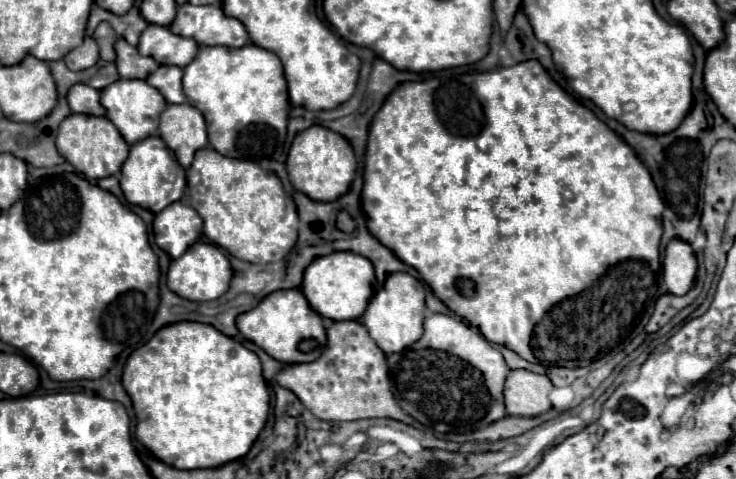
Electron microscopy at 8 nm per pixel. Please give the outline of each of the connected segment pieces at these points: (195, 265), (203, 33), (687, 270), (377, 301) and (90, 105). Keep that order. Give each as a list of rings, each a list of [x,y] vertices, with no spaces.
[[[196,242],[180,258],[170,262],[166,284],[174,294],[178,294],[186,300],[206,302],[206,300],[220,298],[228,290],[230,278],[232,278],[232,268],[230,268],[228,258],[220,252],[220,248],[214,246],[214,244]]]
[[[182,4],[170,30],[184,38],[194,38],[200,46],[234,46],[240,48],[248,42],[244,24],[236,18],[224,16],[220,6],[192,6]]]
[[[674,238],[668,242],[664,250],[664,282],[668,286],[668,292],[672,294],[686,294],[694,282],[696,276],[696,256],[688,242]]]
[[[406,272],[390,274],[382,290],[374,294],[366,312],[362,314],[362,324],[366,326],[368,334],[384,354],[400,352],[408,348],[412,342],[416,342],[424,332],[422,322],[424,322],[424,286],[420,284],[420,280],[416,280]]]
[[[76,84],[68,90],[66,100],[72,112],[90,114],[90,116],[104,116],[104,108],[100,106],[100,92],[88,84]]]

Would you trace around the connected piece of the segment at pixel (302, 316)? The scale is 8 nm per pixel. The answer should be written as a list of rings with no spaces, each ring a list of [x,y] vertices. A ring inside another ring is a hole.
[[[276,290],[268,294],[256,308],[242,312],[236,318],[240,334],[260,346],[266,354],[284,364],[312,362],[326,346],[326,330],[322,326],[322,316],[316,314],[300,290]]]

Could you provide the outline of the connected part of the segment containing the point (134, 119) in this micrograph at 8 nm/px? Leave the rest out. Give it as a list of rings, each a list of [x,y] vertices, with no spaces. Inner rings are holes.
[[[118,80],[102,90],[102,106],[106,108],[106,118],[118,128],[128,144],[136,144],[148,136],[154,136],[158,130],[158,120],[162,110],[168,106],[162,94],[148,86],[146,80]]]

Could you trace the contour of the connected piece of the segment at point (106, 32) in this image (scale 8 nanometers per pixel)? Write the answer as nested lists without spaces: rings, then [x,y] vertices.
[[[100,22],[96,32],[94,32],[96,44],[100,46],[100,58],[106,62],[116,60],[116,52],[114,52],[114,44],[118,40],[118,34],[114,32],[114,28],[108,22]]]

